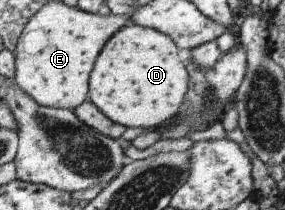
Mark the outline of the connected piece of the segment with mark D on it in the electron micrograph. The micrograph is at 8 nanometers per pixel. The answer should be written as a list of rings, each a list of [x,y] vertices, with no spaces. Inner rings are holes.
[[[136,24],[124,25],[102,48],[89,76],[92,104],[125,128],[161,126],[178,114],[188,90],[184,53],[167,34]]]

